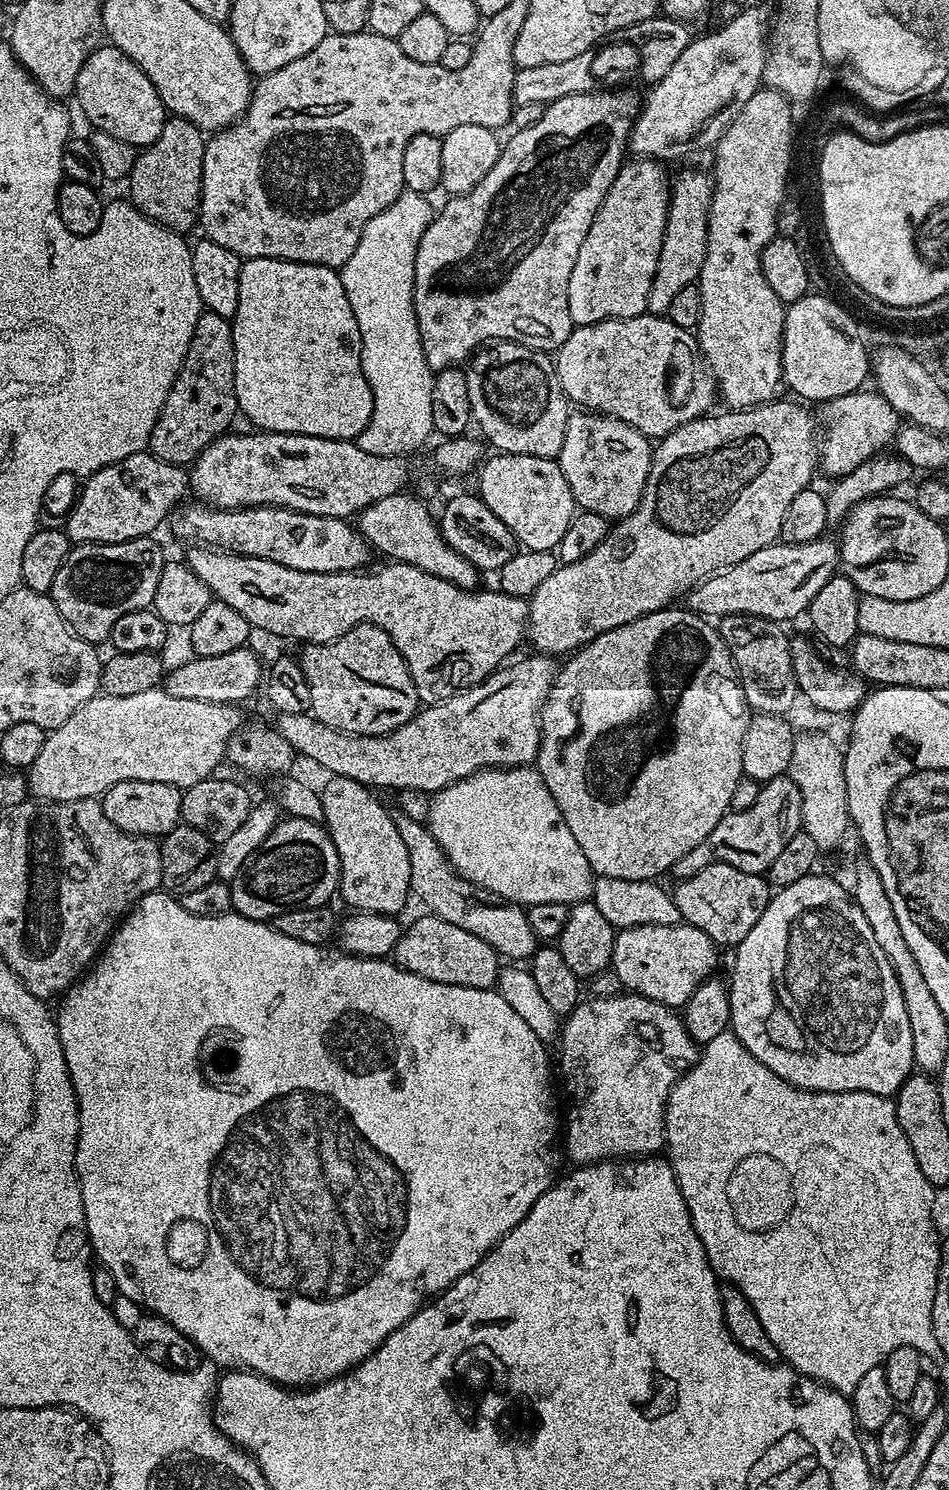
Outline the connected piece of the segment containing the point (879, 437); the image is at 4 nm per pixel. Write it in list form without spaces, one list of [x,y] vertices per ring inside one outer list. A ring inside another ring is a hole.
[[[861,390],[823,401],[819,419],[828,420],[828,433],[818,444],[818,464],[828,476],[843,478],[873,459],[886,444],[891,445],[902,427],[902,417],[879,391]]]

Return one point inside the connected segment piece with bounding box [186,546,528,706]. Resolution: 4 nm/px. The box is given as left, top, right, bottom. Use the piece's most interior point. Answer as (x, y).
(452, 638)

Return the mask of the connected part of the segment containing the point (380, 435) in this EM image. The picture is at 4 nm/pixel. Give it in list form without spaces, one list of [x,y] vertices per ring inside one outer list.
[[[405,190],[390,206],[386,206],[386,210],[382,210],[382,214],[374,214],[374,218],[370,218],[370,222],[366,222],[366,230],[362,230],[362,238],[358,238],[358,247],[354,249],[354,254],[350,254],[348,261],[338,270],[340,281],[346,290],[346,298],[350,298],[350,310],[354,310],[354,318],[358,318],[358,330],[362,334],[362,374],[366,374],[366,382],[370,386],[370,394],[374,398],[374,410],[370,422],[366,426],[366,430],[362,430],[362,434],[358,434],[355,439],[356,444],[362,446],[362,450],[366,450],[366,454],[408,456],[415,448],[422,447],[427,442],[428,435],[433,435],[434,432],[432,427],[434,422],[434,373],[432,367],[426,362],[426,354],[422,350],[418,318],[414,314],[414,301],[412,301],[414,262],[418,258],[418,242],[422,242],[422,234],[426,234],[434,215],[434,207],[432,208],[430,200],[427,195]]]

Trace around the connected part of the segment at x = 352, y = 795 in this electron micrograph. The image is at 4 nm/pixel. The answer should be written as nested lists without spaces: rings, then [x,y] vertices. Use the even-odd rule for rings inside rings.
[[[332,776],[325,782],[324,788],[319,789],[320,801],[322,802],[322,810],[324,811],[323,825],[328,830],[328,836],[334,842],[334,846],[338,850],[338,862],[340,863],[340,887],[339,895],[344,895],[344,900],[349,904],[349,909],[356,912],[377,912],[383,916],[396,916],[404,908],[404,903],[410,900],[412,883],[410,882],[410,854],[406,854],[406,846],[402,843],[402,834],[398,834],[398,826],[394,826],[392,821],[392,812],[384,809],[384,804],[379,800],[377,793],[366,787],[365,784],[354,782],[354,778],[342,778],[341,776]]]

